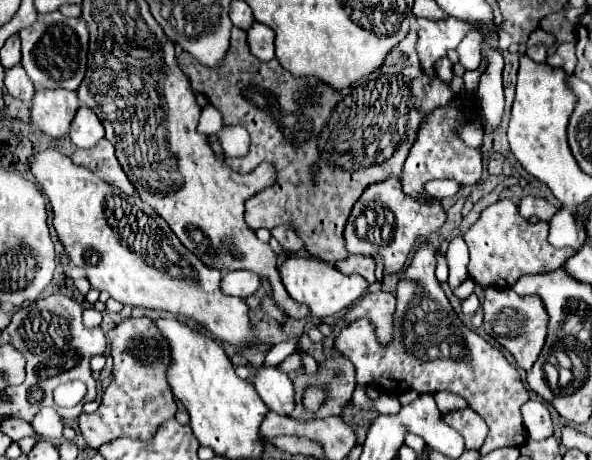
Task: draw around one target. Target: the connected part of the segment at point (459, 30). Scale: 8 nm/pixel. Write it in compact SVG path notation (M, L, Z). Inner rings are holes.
M446 17L440 21L428 21L428 19L416 19L416 31L418 31L418 55L424 71L428 75L434 75L434 63L444 57L450 49L456 49L458 43L464 39L464 35L472 29L472 23Z

